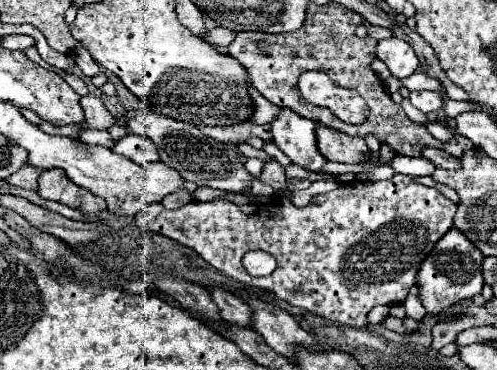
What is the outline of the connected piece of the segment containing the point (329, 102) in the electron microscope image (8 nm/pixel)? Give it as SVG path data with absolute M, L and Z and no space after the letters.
M303 72L299 76L301 96L325 108L331 108L335 116L349 124L361 124L369 116L366 102L355 90L339 88L325 72Z

